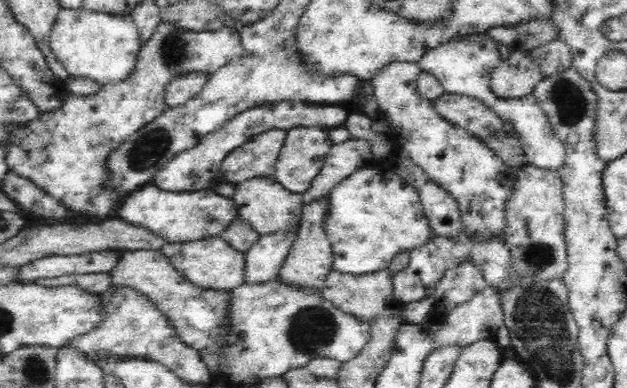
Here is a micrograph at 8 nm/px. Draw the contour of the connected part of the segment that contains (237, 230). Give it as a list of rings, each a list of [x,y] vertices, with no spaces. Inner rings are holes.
[[[237,210],[231,217],[231,220],[223,227],[220,228],[216,235],[223,242],[226,242],[227,246],[244,253],[254,242],[259,240],[261,236],[255,227],[251,224],[251,221],[245,220],[245,217]]]

